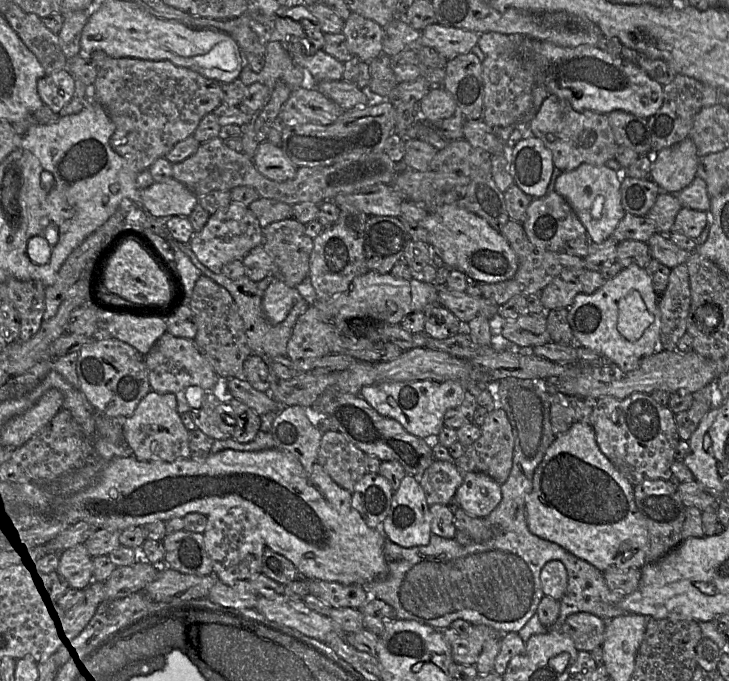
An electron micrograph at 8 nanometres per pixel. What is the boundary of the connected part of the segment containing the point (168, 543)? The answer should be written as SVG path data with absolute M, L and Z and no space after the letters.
M185 528L168 533L162 540L165 556L163 566L175 569L185 574L191 575L212 575L213 573L213 561L206 549L203 534L188 531Z

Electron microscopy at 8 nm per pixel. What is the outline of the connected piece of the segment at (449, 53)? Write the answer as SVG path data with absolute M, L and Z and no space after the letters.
M430 24L421 30L420 46L431 47L448 60L477 47L480 34L452 26Z

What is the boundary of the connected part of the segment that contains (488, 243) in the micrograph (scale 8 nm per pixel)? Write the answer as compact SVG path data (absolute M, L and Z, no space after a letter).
M443 205L429 210L424 226L428 231L429 245L440 256L443 264L464 273L472 282L487 284L504 282L513 278L518 270L518 258L506 238L498 229L472 212L456 205Z

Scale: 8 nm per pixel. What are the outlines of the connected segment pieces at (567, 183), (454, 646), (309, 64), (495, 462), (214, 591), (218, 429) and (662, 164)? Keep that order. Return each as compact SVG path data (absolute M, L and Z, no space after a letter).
M581 164L571 171L555 169L548 193L555 191L574 209L587 230L590 242L601 243L612 237L619 222L626 215L621 205L620 186L623 177L618 172L604 165Z
M471 625L464 633L446 628L440 630L448 643L455 664L476 664L484 644L492 638L502 635L485 625Z
M319 50L309 56L292 56L308 74L310 81L343 80L344 62Z
M499 407L494 408L488 413L480 429L480 438L469 445L462 457L456 459L453 464L462 475L479 472L486 474L499 484L503 484L512 468L514 448L512 428L505 411Z
M218 580L210 589L207 597L223 606L243 609L256 608L259 596L249 580L238 580L233 584Z
M207 391L200 408L192 408L190 416L195 426L214 440L231 438L237 425L237 416L228 402L222 402Z
M690 138L650 156L652 157L650 179L663 192L677 194L697 177L700 157Z

